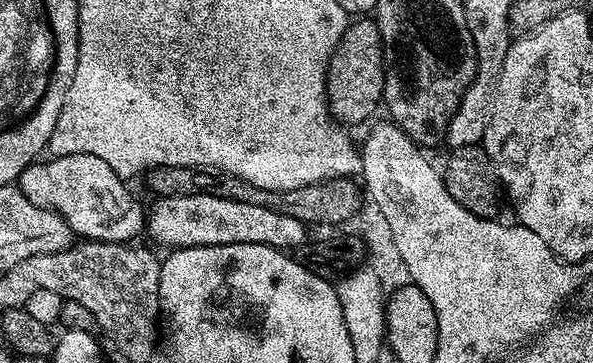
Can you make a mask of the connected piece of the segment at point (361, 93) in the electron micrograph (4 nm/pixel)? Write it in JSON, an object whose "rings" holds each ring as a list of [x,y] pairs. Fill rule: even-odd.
{"rings":[[[358,16],[347,25],[344,36],[336,44],[326,69],[326,104],[334,121],[343,127],[366,122],[383,105],[384,68],[382,41],[377,21],[370,16]]]}

